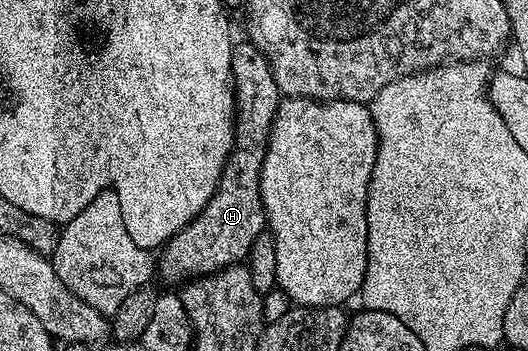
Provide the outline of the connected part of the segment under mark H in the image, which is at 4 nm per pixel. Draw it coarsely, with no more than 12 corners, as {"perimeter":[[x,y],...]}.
{"perimeter":[[232,49],[234,147],[202,212],[161,248],[185,284],[241,264],[267,230],[260,173],[280,92]]}

